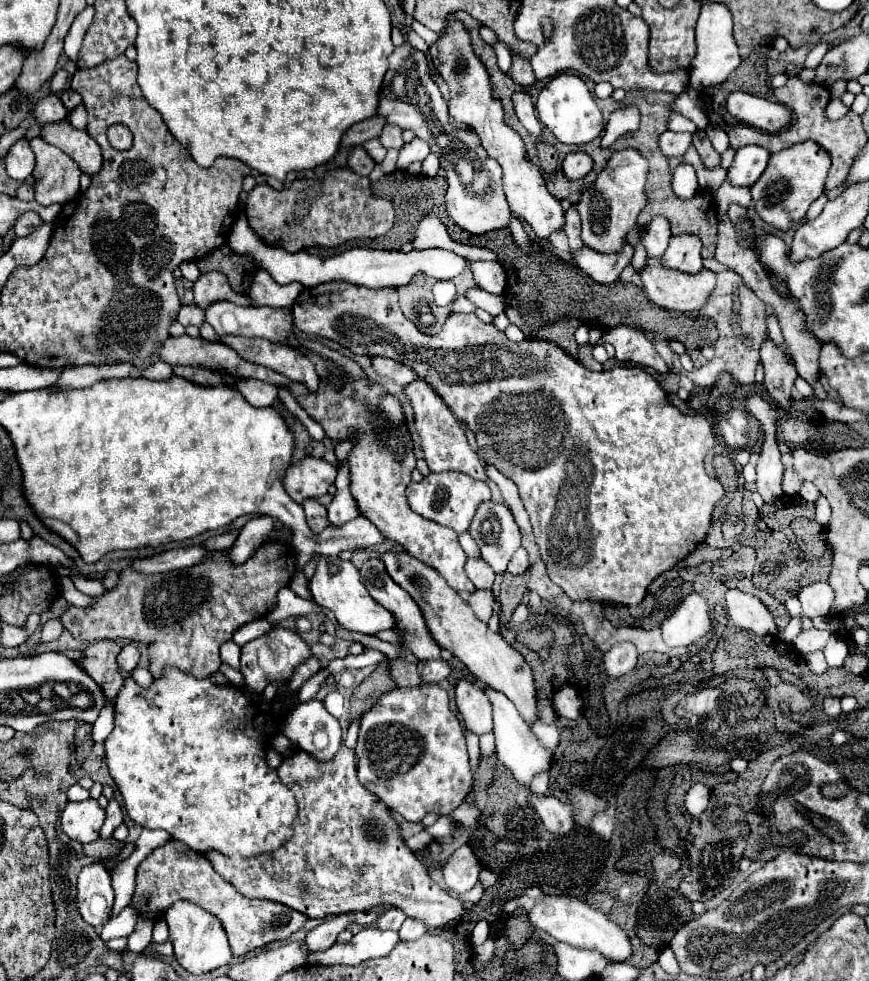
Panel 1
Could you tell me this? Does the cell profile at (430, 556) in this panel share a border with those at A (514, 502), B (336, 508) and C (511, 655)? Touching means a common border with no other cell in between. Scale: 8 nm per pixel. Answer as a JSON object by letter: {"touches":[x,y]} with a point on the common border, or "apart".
{"A":"apart","B":{"touches":[354,502]},"C":{"touches":[433,569]}}

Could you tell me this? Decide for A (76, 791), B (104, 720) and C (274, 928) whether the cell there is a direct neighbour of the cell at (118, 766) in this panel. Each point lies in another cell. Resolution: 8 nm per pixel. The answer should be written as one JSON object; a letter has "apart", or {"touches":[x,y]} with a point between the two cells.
{"A":"apart","B":{"touches":[113,721]},"C":{"touches":[188,846]}}

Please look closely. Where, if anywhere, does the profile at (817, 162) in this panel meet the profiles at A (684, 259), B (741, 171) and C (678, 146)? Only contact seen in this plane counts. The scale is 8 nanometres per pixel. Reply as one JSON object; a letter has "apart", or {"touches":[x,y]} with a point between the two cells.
{"A":"apart","B":{"touches":[764,171]},"C":"apart"}

